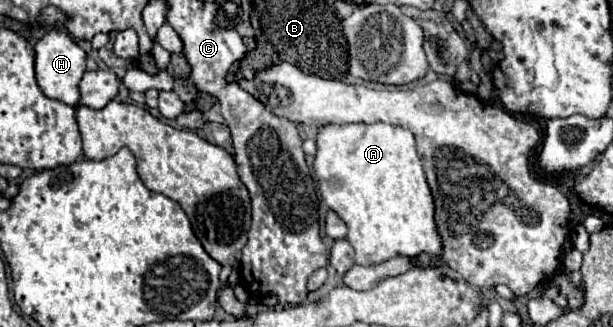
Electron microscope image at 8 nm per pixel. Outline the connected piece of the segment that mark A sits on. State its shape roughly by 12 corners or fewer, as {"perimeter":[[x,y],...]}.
{"perimeter":[[326,125],[314,173],[358,265],[442,255],[416,139]]}

